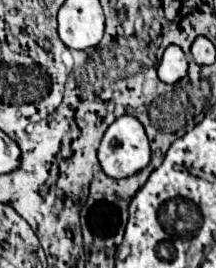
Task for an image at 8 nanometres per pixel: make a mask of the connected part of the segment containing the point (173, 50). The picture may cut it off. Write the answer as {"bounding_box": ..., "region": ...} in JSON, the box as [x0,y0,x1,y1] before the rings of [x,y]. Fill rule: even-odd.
{"bounding_box":[158,44,188,84],"region":[[[170,44],[164,50],[164,56],[160,60],[158,78],[166,84],[176,84],[180,78],[186,76],[186,70],[188,70],[188,62],[186,62],[182,48],[176,44]]]}

